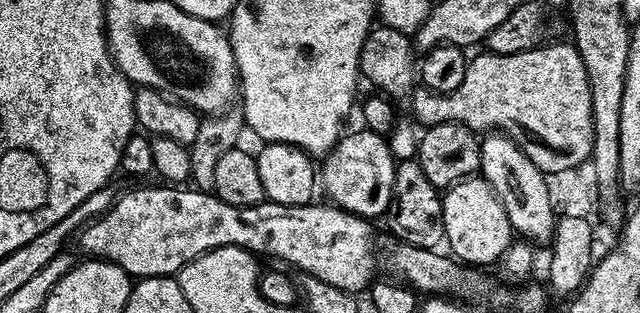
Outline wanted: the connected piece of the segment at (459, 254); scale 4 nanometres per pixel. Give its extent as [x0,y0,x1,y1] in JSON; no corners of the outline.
[442,178,514,266]

